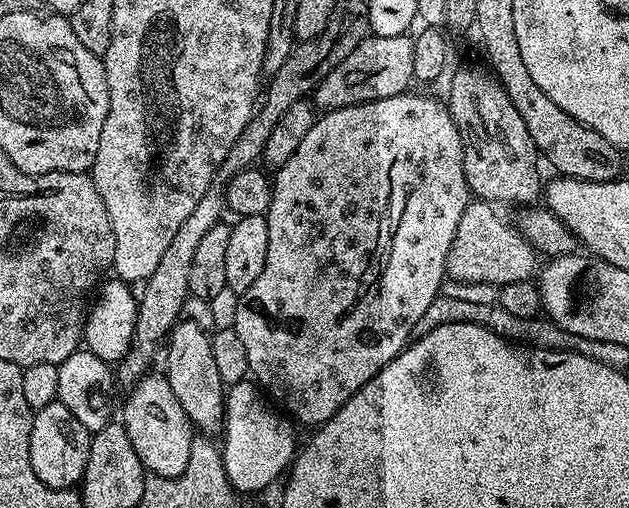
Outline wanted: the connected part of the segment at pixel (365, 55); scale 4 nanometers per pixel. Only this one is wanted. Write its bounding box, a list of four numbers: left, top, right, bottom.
[312,35,415,110]

